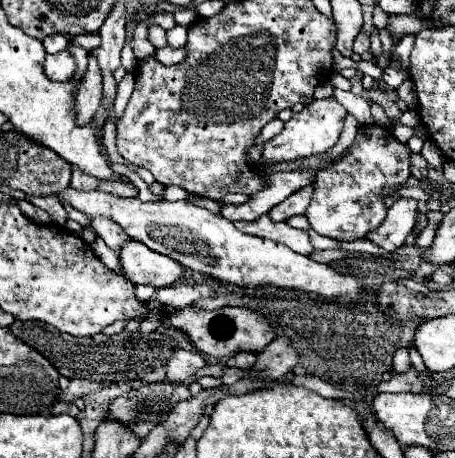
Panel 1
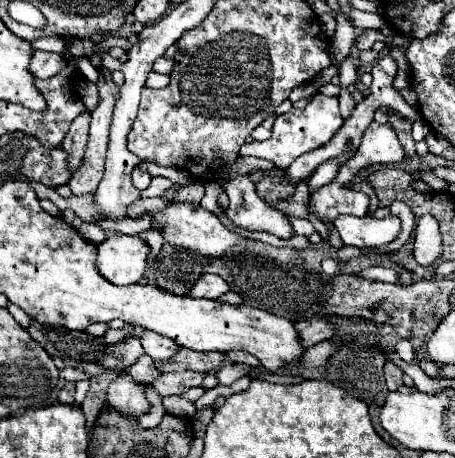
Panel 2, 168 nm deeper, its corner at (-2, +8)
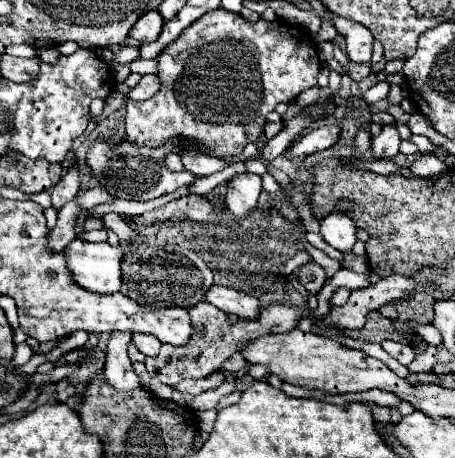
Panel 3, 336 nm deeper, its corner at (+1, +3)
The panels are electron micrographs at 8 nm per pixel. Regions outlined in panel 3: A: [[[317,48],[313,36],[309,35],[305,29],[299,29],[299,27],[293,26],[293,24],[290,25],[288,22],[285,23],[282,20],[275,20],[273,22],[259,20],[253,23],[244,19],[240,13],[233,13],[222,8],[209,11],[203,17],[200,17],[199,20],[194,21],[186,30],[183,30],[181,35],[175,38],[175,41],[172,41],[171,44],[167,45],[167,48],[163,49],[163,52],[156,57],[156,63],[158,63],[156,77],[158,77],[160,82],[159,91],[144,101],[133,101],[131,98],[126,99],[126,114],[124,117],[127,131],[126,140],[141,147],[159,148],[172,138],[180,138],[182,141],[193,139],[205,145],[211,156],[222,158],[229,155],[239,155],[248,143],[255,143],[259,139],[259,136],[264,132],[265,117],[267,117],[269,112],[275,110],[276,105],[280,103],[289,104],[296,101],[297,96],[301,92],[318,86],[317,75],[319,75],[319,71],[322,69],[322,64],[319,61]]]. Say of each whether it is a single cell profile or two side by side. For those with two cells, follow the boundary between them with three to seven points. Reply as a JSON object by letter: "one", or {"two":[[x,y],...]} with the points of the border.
{"A":"one"}

